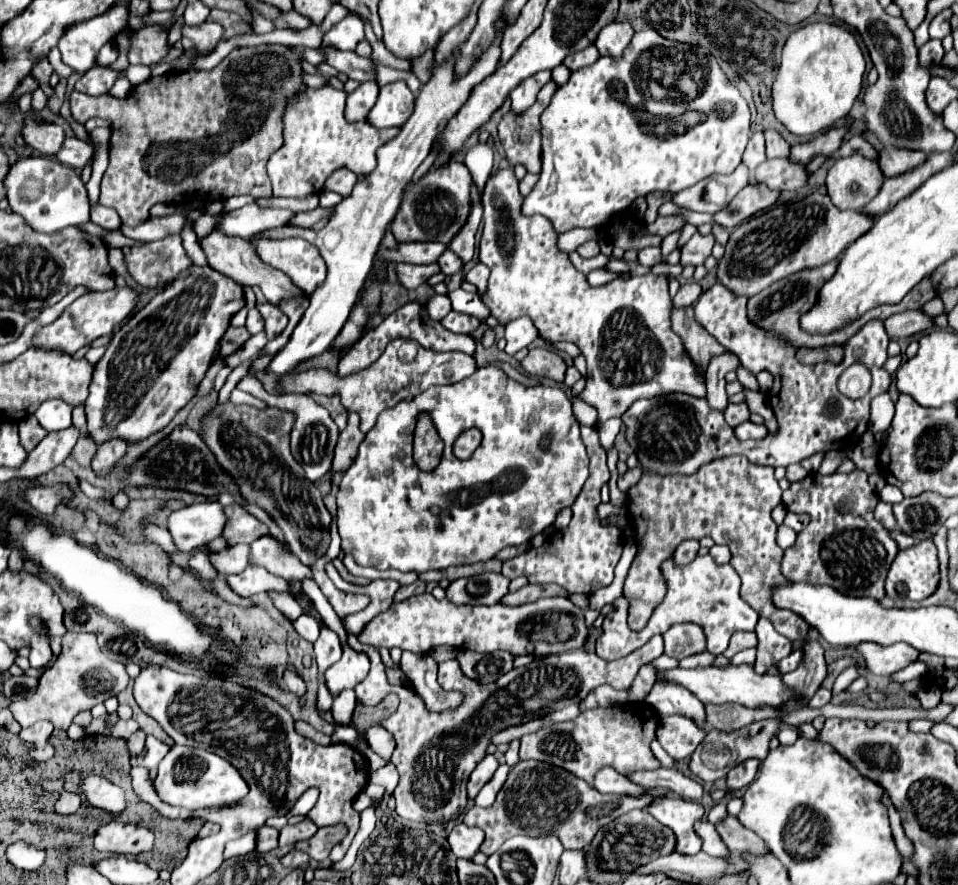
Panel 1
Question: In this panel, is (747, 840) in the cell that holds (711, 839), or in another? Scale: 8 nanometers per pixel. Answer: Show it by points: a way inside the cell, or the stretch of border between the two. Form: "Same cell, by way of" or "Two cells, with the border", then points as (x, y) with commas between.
Two cells, with the border (716, 826), (719, 835), (721, 835), (721, 837), (723, 838), (723, 841), (726, 843), (726, 846), (729, 847), (730, 856), (728, 856), (727, 859)

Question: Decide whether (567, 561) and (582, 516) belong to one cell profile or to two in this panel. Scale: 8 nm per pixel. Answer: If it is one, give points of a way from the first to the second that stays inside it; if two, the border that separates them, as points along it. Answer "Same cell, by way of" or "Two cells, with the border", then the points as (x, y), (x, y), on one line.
Same cell, by way of (576, 539)

